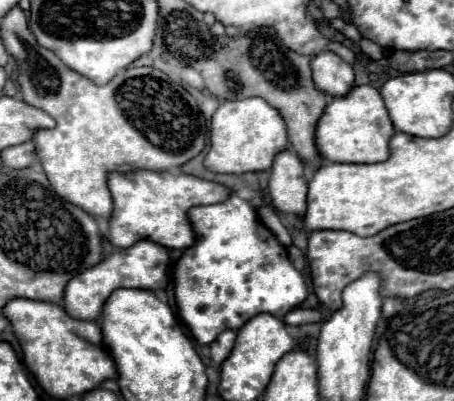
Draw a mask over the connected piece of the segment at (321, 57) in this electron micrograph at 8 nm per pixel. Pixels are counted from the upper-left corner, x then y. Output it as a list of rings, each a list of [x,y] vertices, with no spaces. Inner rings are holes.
[[[324,51],[312,57],[312,75],[318,89],[328,95],[346,95],[354,85],[352,67],[334,51]]]

